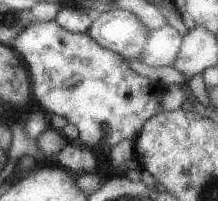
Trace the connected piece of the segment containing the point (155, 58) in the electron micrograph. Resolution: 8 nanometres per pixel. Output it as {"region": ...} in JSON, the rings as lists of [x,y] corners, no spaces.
{"region":[[[170,25],[149,30],[147,43],[138,60],[149,67],[172,67],[181,49],[181,37],[182,35]]]}

